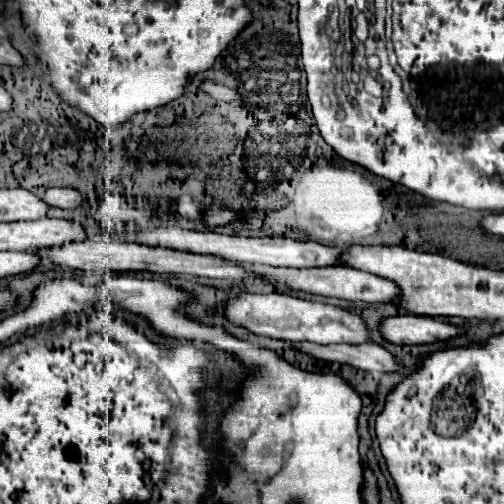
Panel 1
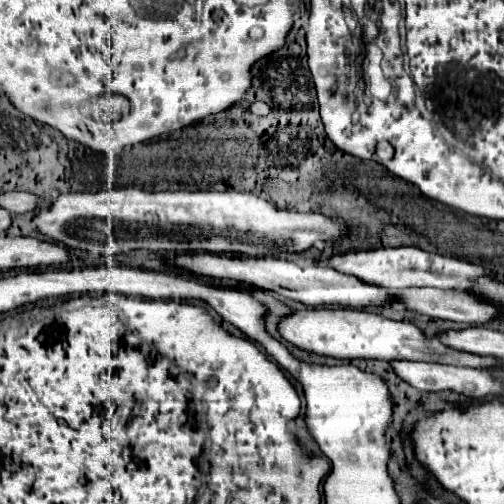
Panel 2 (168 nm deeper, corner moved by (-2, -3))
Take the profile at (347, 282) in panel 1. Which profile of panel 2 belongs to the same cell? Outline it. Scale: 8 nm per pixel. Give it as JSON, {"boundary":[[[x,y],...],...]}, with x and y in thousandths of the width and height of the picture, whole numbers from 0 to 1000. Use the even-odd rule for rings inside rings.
{"boundary":[[[802,571],[782,595],[817,619],[921,643],[972,643],[984,627],[980,607],[933,579],[913,575]]]}

